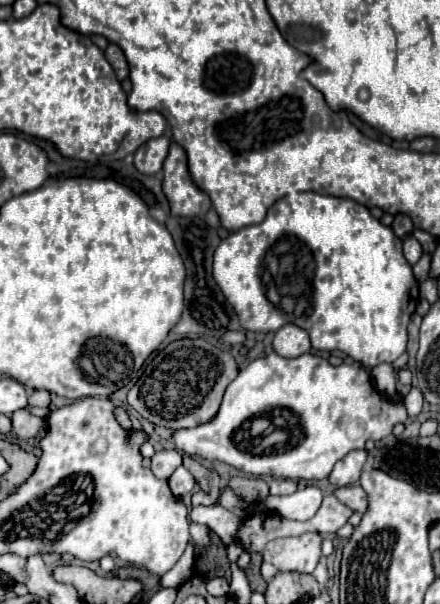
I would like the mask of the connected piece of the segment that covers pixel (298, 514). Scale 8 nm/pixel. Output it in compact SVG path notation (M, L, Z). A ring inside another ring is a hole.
M305 486L291 496L267 496L263 504L289 520L309 520L321 506L323 494L317 486Z

